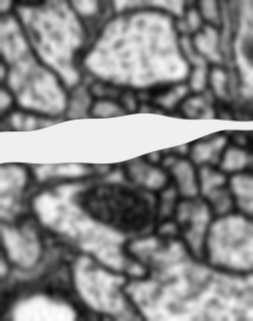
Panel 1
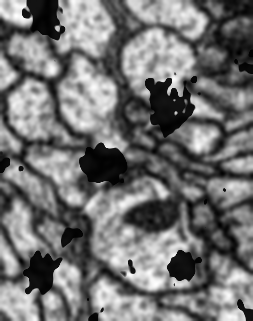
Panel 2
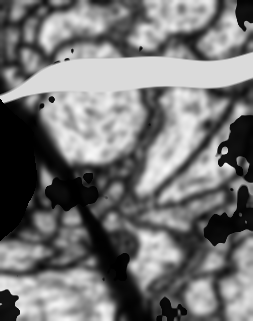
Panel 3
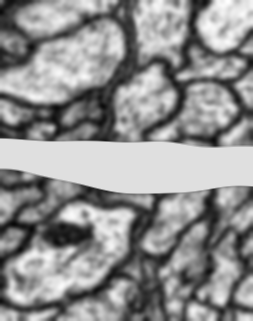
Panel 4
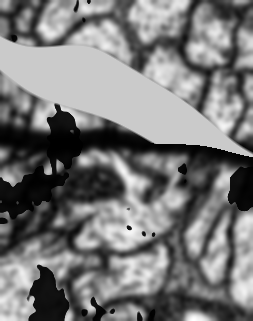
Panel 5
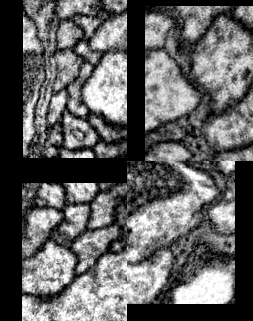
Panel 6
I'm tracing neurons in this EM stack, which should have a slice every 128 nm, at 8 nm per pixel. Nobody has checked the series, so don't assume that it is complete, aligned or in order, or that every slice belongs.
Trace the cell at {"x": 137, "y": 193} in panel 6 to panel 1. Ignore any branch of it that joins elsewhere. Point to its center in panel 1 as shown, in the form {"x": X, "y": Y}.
{"x": 97, "y": 215}

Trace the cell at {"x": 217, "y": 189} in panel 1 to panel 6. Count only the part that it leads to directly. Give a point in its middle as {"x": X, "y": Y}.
{"x": 76, "y": 217}

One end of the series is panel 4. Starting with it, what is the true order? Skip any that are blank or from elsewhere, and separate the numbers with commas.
4, 2, 5, 3, 1, 6

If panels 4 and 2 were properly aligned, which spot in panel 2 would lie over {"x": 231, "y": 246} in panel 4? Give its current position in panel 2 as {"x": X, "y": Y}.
{"x": 36, "y": 227}

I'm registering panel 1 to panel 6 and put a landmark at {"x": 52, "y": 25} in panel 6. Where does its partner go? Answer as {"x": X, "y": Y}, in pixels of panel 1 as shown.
{"x": 228, "y": 3}

